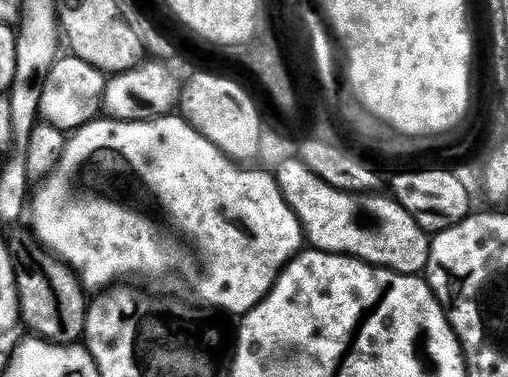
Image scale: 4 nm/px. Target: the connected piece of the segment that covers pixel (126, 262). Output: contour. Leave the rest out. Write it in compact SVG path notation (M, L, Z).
M101 116L97 121L81 127L66 141L63 152L57 155L56 162L40 179L41 187L32 191L31 201L27 206L27 222L33 225L32 237L54 258L65 263L80 278L86 291L104 291L109 288L104 286L109 286L120 278L178 278L185 285L186 292L202 302L198 302L202 307L244 316L269 295L269 289L277 283L282 270L303 250L301 222L287 204L276 177L272 173L264 174L261 170L253 169L257 168L246 168L227 157L219 148L215 148L215 144L211 144L211 140L203 137L184 117L151 118L147 122L118 122L115 118Z

